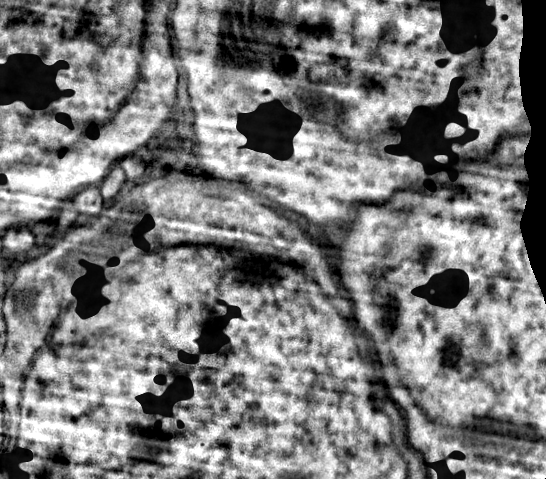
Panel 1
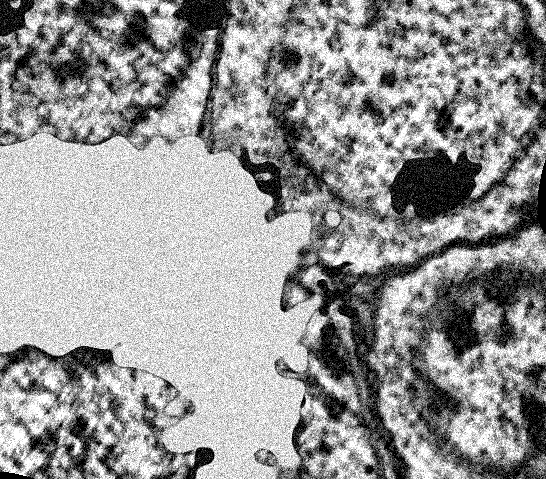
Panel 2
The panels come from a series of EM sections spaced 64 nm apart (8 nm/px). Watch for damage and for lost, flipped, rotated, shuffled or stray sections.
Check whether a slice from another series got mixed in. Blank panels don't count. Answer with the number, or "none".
none

